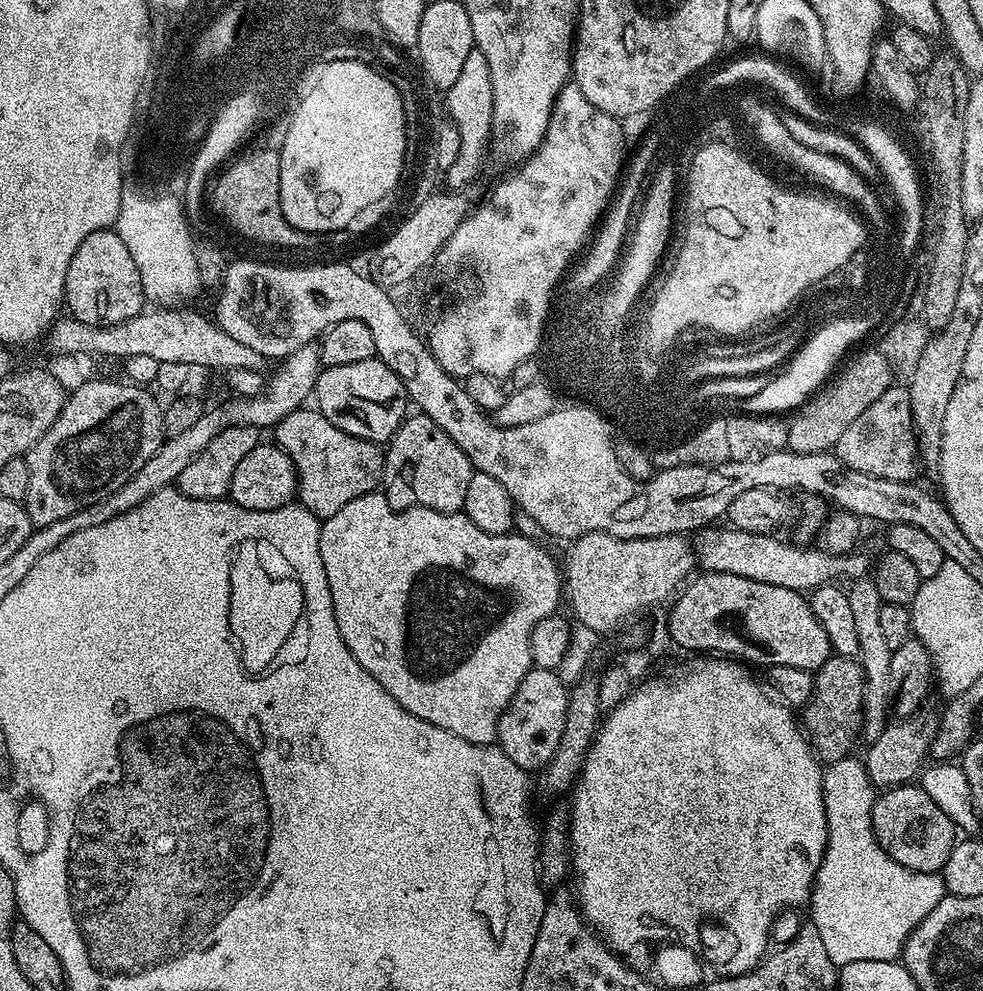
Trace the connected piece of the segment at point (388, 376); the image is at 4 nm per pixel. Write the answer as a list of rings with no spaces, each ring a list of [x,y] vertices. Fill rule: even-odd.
[[[378,358],[350,362],[350,366],[321,367],[314,404],[338,430],[346,430],[346,434],[354,434],[354,438],[373,440],[379,445],[392,439],[410,412],[410,401],[398,374]]]

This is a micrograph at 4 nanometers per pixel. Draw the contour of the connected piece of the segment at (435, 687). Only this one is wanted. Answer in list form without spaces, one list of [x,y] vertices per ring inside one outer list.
[[[380,490],[368,492],[365,496],[354,498],[354,502],[346,502],[338,514],[320,525],[322,562],[326,566],[334,618],[338,622],[342,642],[346,642],[350,654],[358,658],[362,670],[369,672],[407,712],[442,730],[450,730],[450,734],[458,734],[458,738],[466,738],[466,742],[493,743],[502,714],[508,709],[522,678],[526,678],[526,674],[534,667],[530,646],[534,626],[542,622],[542,618],[553,615],[559,609],[556,607],[562,604],[561,565],[543,548],[543,543],[521,536],[515,530],[506,534],[486,534],[486,530],[478,530],[478,526],[474,526],[474,522],[470,522],[463,511],[439,512],[411,506],[395,512],[382,493]]]

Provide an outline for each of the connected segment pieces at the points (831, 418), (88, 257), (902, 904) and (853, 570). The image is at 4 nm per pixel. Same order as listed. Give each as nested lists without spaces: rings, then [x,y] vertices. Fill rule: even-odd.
[[[883,351],[860,352],[852,361],[850,360],[824,383],[813,396],[810,396],[808,401],[801,404],[787,417],[789,428],[787,451],[797,452],[798,454],[832,452],[838,438],[842,438],[844,431],[869,406],[874,406],[874,402],[878,402],[878,398],[882,398],[882,394],[886,394],[888,388],[893,387],[892,363]]]
[[[114,230],[90,234],[78,246],[74,258],[70,258],[70,270],[66,270],[64,302],[67,311],[74,319],[84,324],[110,327],[124,322],[145,311],[144,295],[146,289],[140,280],[138,266],[126,250],[126,242]]]
[[[855,755],[844,756],[838,762],[823,769],[822,798],[826,814],[828,841],[824,857],[818,866],[816,881],[812,884],[810,923],[818,926],[818,935],[826,946],[833,964],[843,966],[850,962],[870,962],[871,960],[896,960],[903,953],[904,944],[917,926],[942,902],[946,895],[944,877],[935,872],[915,872],[890,858],[886,850],[876,841],[872,829],[872,807],[878,795],[878,788],[867,776],[867,766],[863,759],[855,760]]]
[[[709,526],[700,529],[690,540],[690,551],[697,565],[704,572],[738,574],[742,578],[754,578],[754,582],[766,582],[770,586],[786,586],[786,590],[811,593],[823,584],[840,582],[845,576],[848,582],[863,577],[869,571],[870,560],[857,554],[835,556],[823,547],[803,548],[803,543],[791,544],[779,540],[779,535],[766,532],[747,532],[731,526]]]

